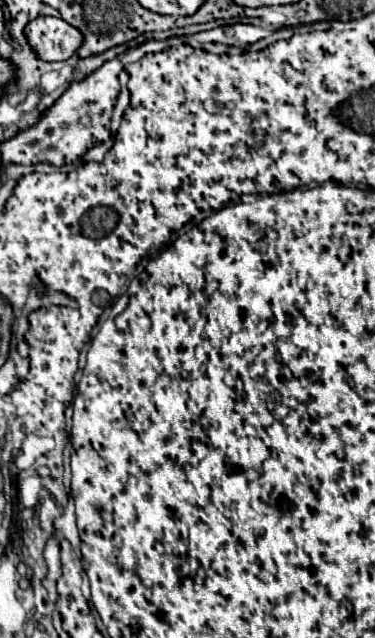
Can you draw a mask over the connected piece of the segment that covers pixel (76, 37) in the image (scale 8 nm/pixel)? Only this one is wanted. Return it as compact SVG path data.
M37 17L25 27L33 51L45 61L67 61L83 41L83 33L63 19Z

